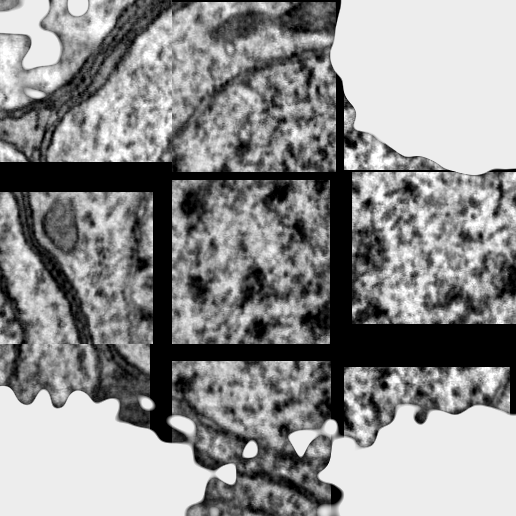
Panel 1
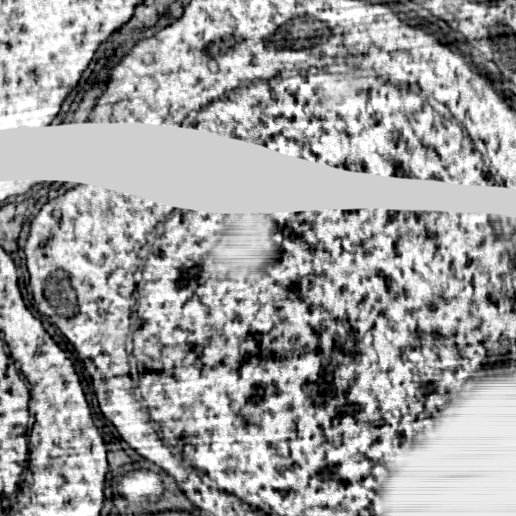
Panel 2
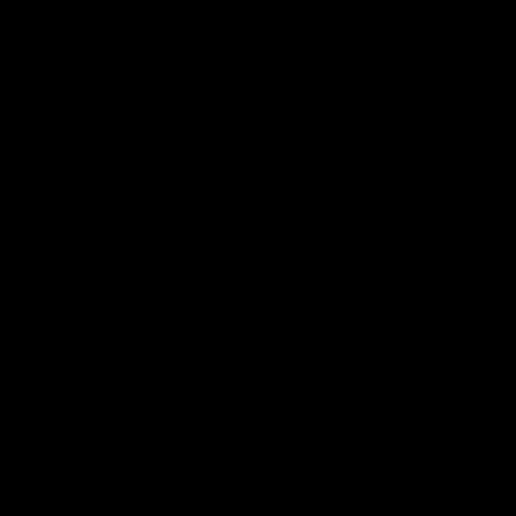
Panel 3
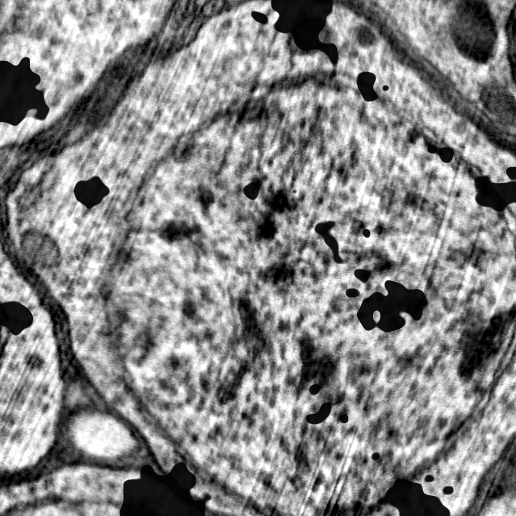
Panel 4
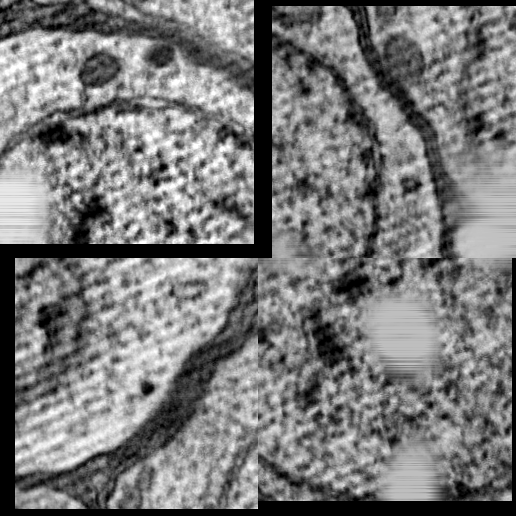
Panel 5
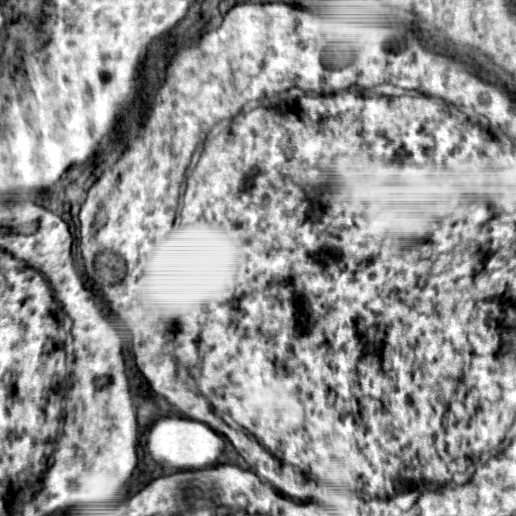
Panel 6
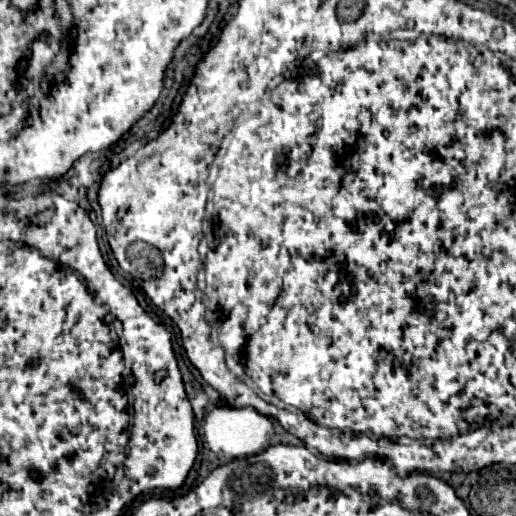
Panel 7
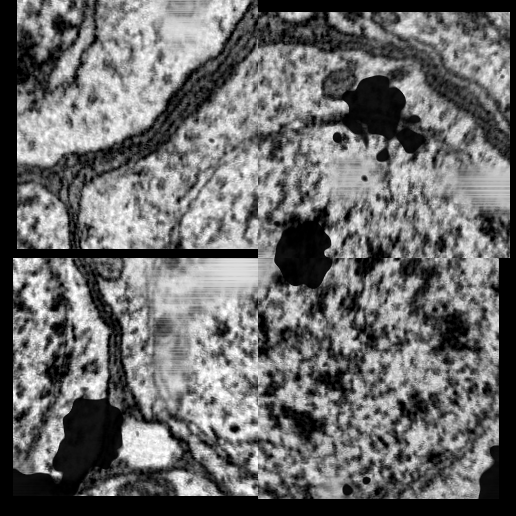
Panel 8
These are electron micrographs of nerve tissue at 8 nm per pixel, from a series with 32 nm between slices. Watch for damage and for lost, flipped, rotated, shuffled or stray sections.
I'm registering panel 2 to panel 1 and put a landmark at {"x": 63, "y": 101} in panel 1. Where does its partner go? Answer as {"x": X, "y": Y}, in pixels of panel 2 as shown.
{"x": 40, "y": 193}

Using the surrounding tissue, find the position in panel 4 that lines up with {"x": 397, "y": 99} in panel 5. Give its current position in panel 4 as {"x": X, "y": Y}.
{"x": 29, "y": 285}

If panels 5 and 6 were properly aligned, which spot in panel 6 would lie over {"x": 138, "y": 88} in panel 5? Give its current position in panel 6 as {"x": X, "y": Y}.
{"x": 378, "y": 76}

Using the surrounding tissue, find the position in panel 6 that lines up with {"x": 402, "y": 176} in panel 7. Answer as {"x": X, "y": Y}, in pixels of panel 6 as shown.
{"x": 373, "y": 222}

